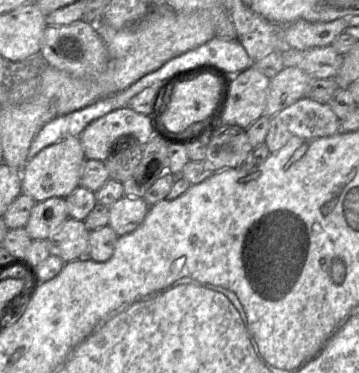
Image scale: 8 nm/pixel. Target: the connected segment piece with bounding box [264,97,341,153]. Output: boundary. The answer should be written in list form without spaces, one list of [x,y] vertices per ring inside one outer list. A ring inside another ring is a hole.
[[[305,97],[270,118],[264,143],[274,153],[292,137],[310,140],[333,136],[340,130],[341,120],[328,104]]]

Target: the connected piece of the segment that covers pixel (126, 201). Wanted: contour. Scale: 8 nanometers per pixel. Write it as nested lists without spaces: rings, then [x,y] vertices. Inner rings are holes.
[[[122,196],[110,208],[109,226],[119,235],[125,235],[143,222],[149,205],[143,197]]]

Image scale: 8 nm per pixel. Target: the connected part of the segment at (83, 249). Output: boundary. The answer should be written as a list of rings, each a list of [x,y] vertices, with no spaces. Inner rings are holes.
[[[67,220],[48,239],[50,255],[60,257],[65,263],[87,256],[90,231],[84,221]]]

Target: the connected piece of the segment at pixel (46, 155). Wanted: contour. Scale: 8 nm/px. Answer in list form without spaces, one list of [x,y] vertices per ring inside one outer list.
[[[65,136],[56,143],[43,148],[28,161],[22,169],[22,193],[31,196],[36,202],[50,197],[66,198],[80,186],[86,157],[77,136]]]

